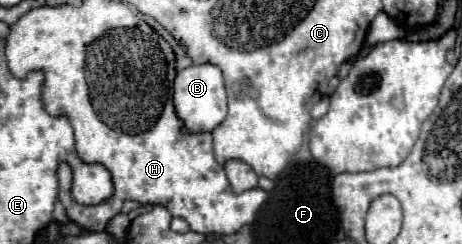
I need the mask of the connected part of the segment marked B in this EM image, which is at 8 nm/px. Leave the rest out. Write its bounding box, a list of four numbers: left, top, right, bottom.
[173,63,227,133]

